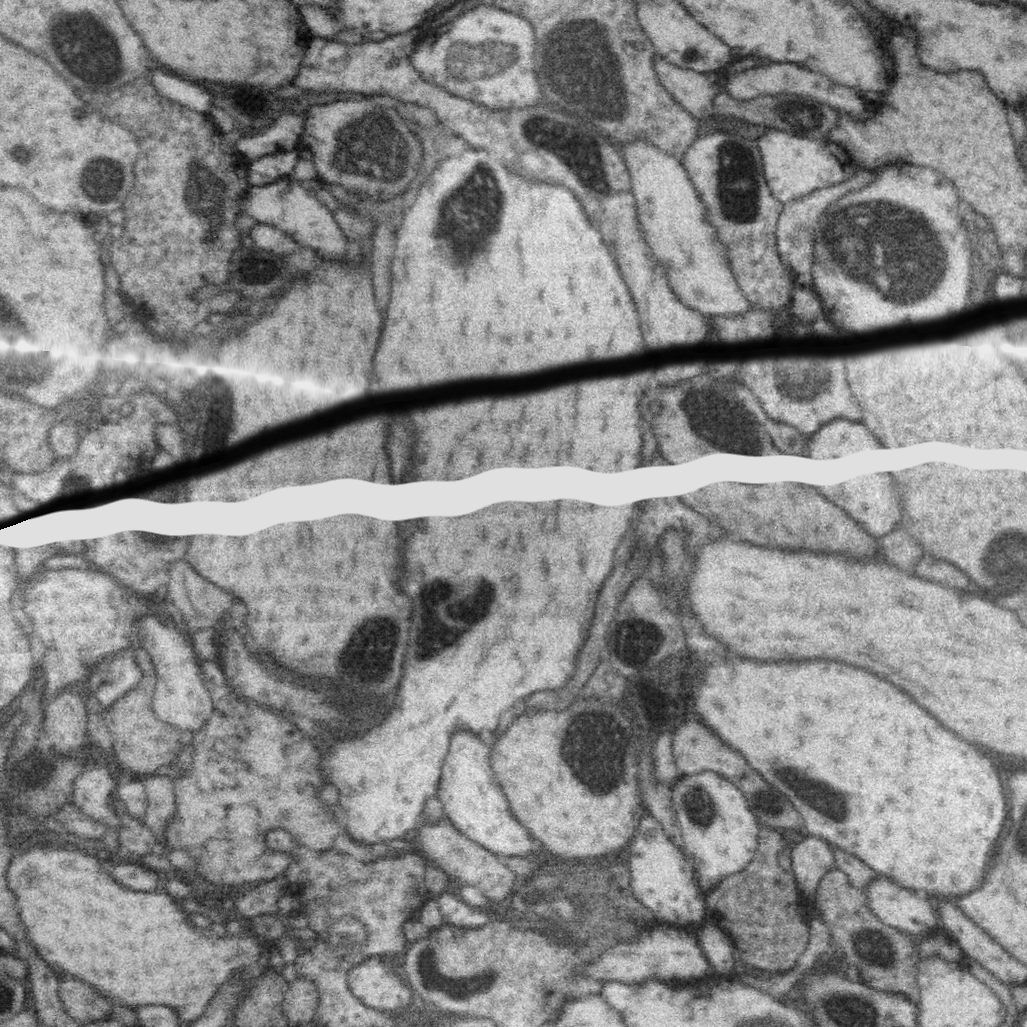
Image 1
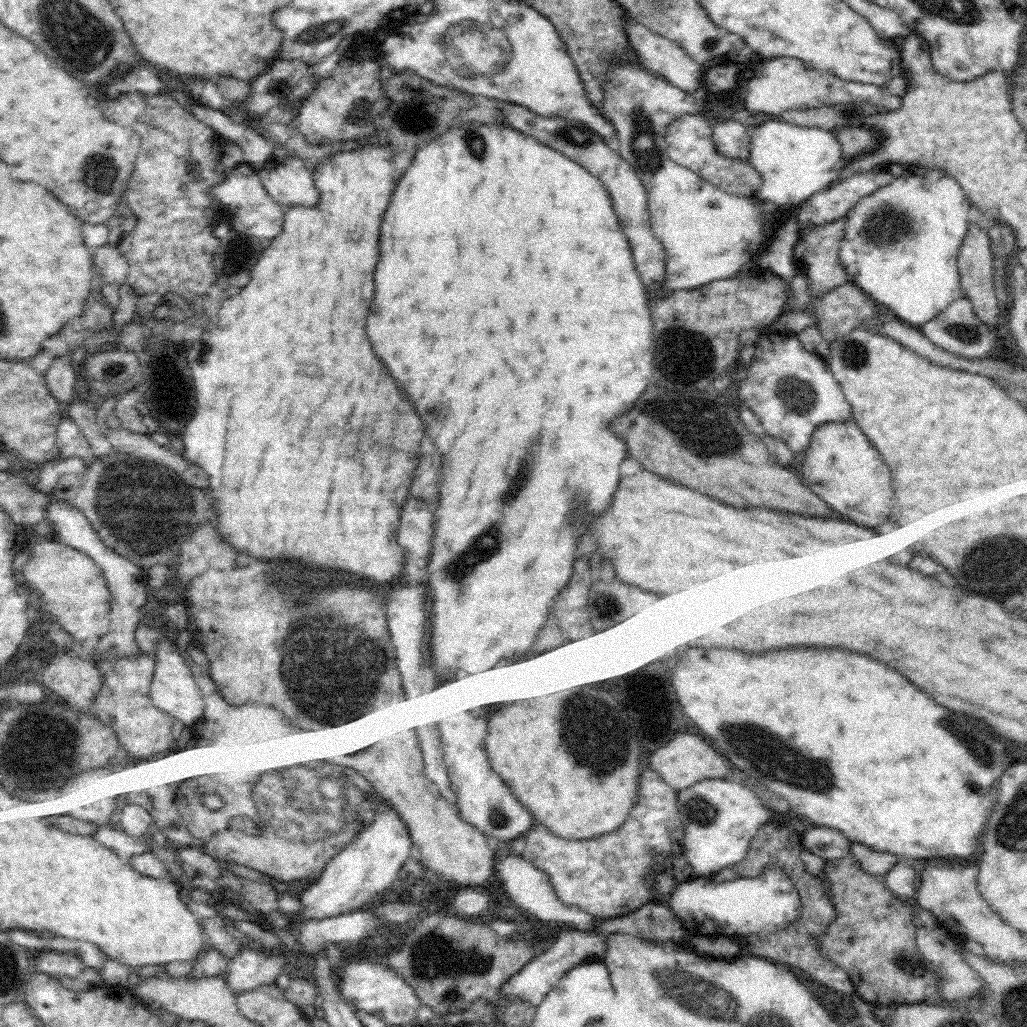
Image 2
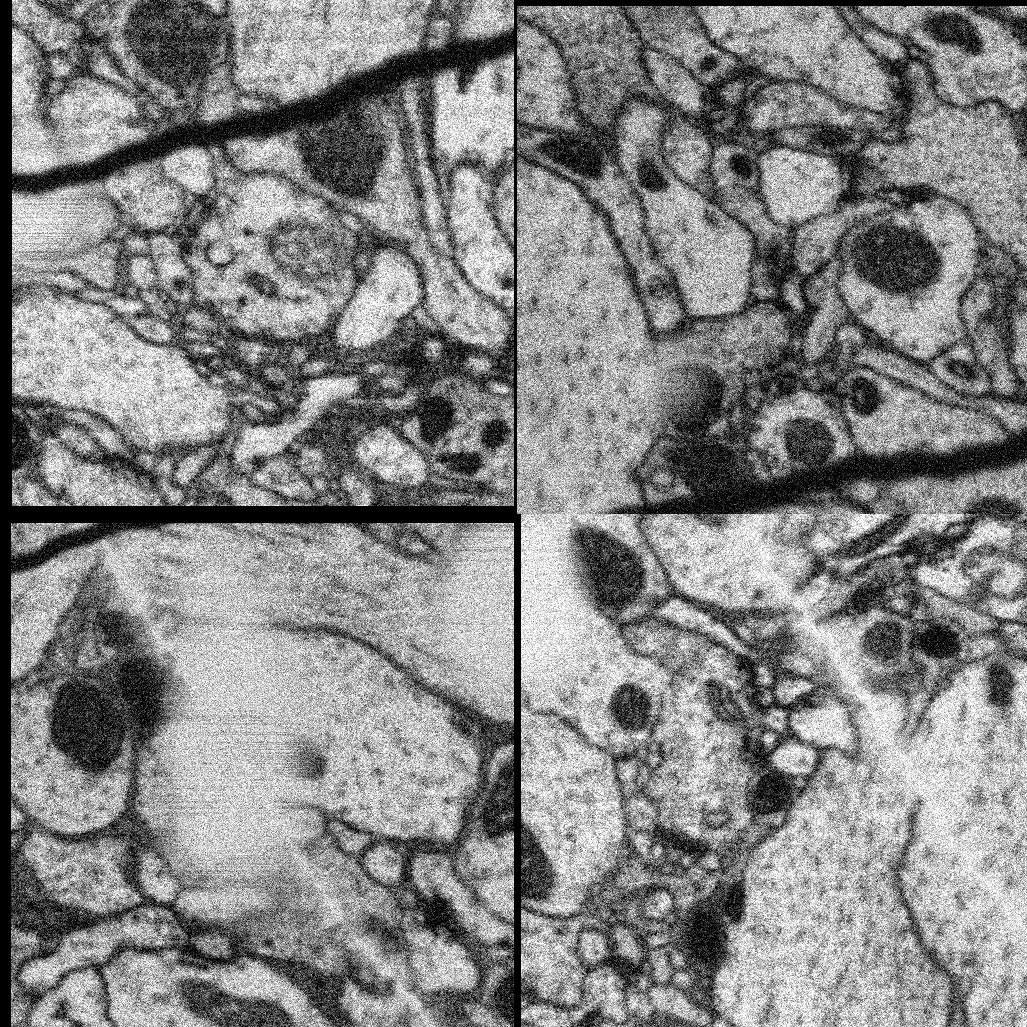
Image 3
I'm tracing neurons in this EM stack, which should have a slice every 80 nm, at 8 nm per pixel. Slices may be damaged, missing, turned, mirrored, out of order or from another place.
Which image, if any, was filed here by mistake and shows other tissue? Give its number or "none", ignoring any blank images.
none

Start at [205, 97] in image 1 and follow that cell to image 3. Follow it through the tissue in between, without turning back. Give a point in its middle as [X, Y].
[680, 613]

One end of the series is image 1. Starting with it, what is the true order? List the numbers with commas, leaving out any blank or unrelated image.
1, 3, 2

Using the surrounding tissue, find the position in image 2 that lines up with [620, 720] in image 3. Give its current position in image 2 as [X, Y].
[92, 191]

